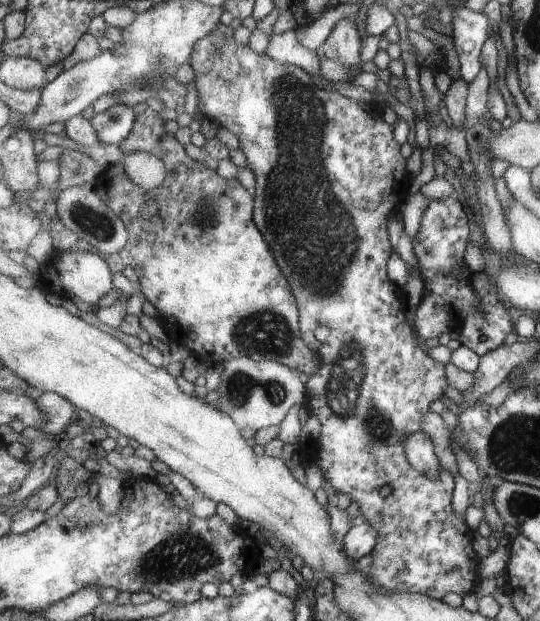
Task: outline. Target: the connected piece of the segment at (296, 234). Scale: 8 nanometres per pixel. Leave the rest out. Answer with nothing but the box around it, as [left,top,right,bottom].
[190,23,482,600]

